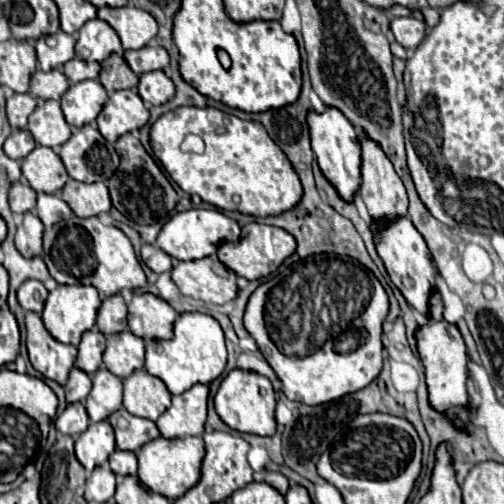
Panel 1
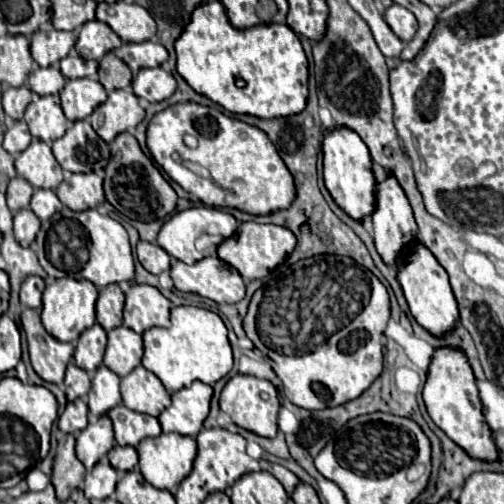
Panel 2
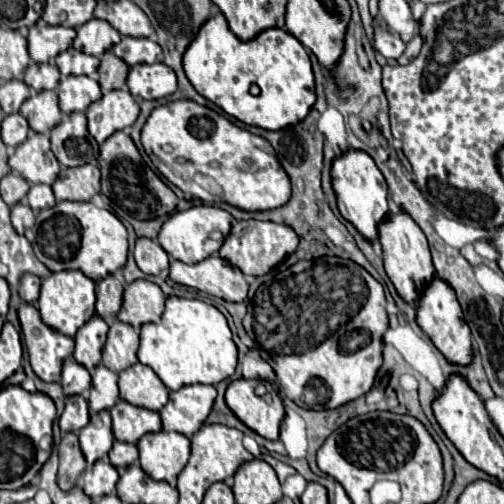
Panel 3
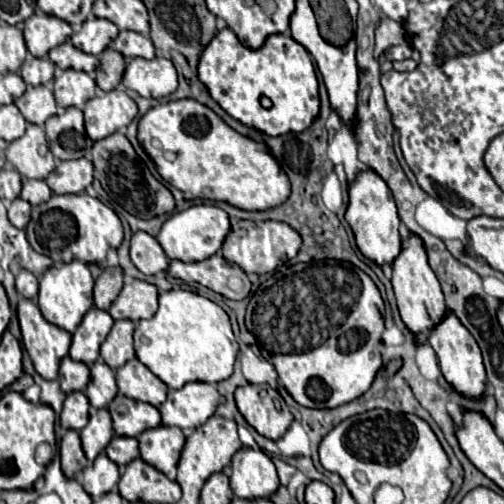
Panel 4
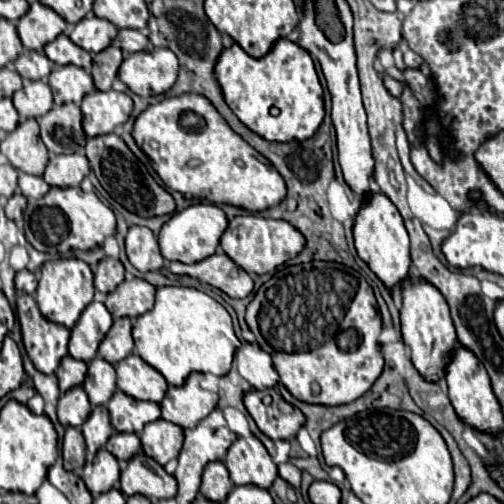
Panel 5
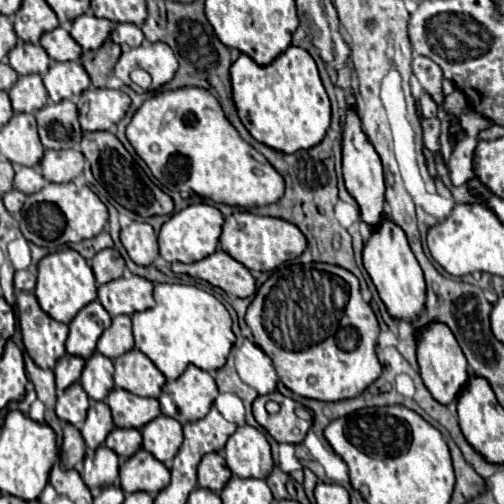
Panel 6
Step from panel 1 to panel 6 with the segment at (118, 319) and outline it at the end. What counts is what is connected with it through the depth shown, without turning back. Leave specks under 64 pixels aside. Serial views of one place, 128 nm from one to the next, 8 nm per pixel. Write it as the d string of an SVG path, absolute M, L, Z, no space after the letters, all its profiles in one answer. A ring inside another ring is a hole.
M116 248L100 250L92 258L92 272L94 272L98 284L106 284L110 280L116 280L124 272L124 258L120 256L120 252Z

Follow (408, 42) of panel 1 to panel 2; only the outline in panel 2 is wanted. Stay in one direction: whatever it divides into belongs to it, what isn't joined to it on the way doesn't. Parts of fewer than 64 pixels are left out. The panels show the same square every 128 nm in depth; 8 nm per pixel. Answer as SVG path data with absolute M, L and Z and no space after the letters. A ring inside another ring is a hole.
M392 4L390 8L386 8L384 20L388 22L388 26L394 30L394 34L396 34L402 42L408 42L408 40L414 38L416 28L418 28L418 22L416 22L414 14L412 14L410 10L406 10L404 6Z

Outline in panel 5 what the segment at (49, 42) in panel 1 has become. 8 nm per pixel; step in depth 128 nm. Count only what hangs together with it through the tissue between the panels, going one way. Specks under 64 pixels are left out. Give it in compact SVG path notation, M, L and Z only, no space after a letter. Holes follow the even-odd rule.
M32 2L28 12L18 20L16 28L22 44L28 50L40 52L44 44L48 44L48 40L54 40L58 34L64 32L66 20L42 2Z

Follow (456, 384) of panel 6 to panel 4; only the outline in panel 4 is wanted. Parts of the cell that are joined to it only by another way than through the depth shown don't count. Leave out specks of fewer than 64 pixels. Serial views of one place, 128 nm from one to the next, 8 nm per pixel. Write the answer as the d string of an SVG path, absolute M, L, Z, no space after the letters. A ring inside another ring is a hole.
M410 234L410 238L404 240L402 252L392 264L392 286L394 286L394 294L396 294L396 302L398 302L402 322L412 332L414 342L418 346L428 344L428 338L430 338L432 330L446 316L446 300L444 300L438 278L434 276L432 268L428 266L426 250L424 250L424 244L422 244L422 240L418 236Z

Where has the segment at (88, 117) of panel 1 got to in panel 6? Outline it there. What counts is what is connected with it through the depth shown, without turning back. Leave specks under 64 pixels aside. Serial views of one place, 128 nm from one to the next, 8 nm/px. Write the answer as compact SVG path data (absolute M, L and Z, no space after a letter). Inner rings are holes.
M50 60L48 72L42 76L44 86L52 102L78 96L90 86L90 78L80 62L56 62Z

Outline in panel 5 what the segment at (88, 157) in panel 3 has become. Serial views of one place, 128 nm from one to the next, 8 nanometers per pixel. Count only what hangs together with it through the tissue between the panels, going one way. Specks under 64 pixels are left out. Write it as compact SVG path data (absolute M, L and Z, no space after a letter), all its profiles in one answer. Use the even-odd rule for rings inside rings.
M68 102L52 108L48 114L38 118L40 138L52 154L82 152L86 134L82 130L82 112L76 104Z

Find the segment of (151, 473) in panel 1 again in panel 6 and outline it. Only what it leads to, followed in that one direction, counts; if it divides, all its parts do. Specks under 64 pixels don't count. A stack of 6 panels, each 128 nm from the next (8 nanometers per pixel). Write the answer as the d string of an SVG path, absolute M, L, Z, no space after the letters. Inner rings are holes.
M158 416L142 428L144 448L160 462L170 462L182 444L182 426L170 416Z

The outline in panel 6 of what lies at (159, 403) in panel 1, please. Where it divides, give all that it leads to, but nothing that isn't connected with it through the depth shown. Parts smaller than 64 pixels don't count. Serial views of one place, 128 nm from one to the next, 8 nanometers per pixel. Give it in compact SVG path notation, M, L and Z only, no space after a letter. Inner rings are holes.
M132 348L126 354L114 360L114 382L118 388L124 388L138 396L160 396L160 388L164 386L166 378L156 368L156 364L142 354L140 350Z

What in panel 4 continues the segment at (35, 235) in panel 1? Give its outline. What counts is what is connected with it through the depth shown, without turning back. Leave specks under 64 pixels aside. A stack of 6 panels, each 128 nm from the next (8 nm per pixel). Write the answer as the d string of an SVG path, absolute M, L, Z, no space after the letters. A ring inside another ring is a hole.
M16 198L12 200L10 208L8 208L8 218L14 226L18 228L24 228L28 224L28 216L30 216L30 204L22 198Z

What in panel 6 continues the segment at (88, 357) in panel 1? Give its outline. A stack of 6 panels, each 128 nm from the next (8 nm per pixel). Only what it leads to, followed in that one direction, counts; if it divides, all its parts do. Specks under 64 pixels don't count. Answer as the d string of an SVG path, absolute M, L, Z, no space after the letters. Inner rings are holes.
M98 300L84 306L70 322L70 332L66 340L68 354L80 356L80 358L92 356L92 352L96 350L98 338L108 326L110 326L110 314L104 310L104 306Z

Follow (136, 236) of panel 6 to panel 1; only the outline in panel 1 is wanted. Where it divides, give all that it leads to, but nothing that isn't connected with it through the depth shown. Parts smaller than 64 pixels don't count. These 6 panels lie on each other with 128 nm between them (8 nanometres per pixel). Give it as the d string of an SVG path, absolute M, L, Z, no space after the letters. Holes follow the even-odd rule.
M144 244L142 250L140 250L140 256L142 256L144 264L146 264L152 272L156 272L156 274L166 272L166 270L172 268L170 256L168 256L164 250L160 250L158 246L154 246L154 244Z

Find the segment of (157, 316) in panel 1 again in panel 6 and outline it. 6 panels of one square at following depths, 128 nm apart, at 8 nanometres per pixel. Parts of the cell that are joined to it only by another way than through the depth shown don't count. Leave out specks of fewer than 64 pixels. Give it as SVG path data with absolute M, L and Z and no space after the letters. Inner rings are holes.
M127 268L118 280L98 286L98 300L110 316L134 314L154 306L152 282L132 274Z

